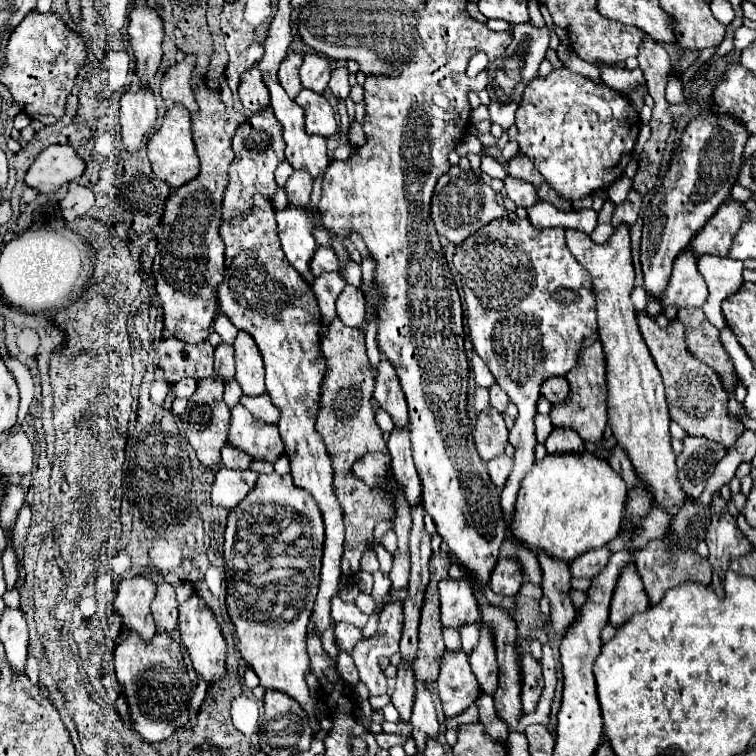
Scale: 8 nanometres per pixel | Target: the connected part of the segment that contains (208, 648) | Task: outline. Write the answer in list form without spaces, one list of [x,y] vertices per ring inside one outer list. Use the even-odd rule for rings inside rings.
[[[197,592],[189,596],[187,602],[179,606],[179,632],[181,640],[187,646],[187,652],[191,656],[193,668],[207,680],[209,684],[217,682],[225,674],[225,658],[227,658],[227,648],[225,648],[225,636],[217,624],[217,618],[211,608],[203,608],[203,600],[199,598]]]

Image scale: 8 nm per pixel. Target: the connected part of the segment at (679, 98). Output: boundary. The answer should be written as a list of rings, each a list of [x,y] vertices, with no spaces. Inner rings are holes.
[[[669,76],[667,90],[665,90],[665,100],[669,100],[669,104],[683,104],[683,102],[685,102],[683,84],[681,84],[681,80],[679,80],[679,78]]]

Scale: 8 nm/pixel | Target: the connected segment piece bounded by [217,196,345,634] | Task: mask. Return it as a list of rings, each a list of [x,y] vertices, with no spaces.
[[[255,196],[253,214],[235,218],[231,224],[221,222],[221,238],[225,242],[225,278],[219,284],[221,312],[243,332],[251,334],[265,360],[265,384],[273,404],[281,410],[279,434],[285,444],[285,454],[291,462],[293,482],[313,494],[325,520],[325,548],[321,586],[313,606],[313,626],[321,634],[331,624],[329,600],[337,594],[341,576],[341,554],[345,542],[343,516],[333,494],[333,468],[323,438],[315,430],[315,420],[321,400],[321,384],[327,364],[321,354],[321,312],[311,286],[301,274],[291,268],[281,250],[273,204]]]

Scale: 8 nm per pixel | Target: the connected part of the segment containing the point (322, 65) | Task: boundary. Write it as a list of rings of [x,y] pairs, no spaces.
[[[317,52],[303,56],[303,66],[301,66],[303,88],[323,94],[323,90],[329,84],[329,78],[331,78],[331,60],[327,56],[321,56]]]

